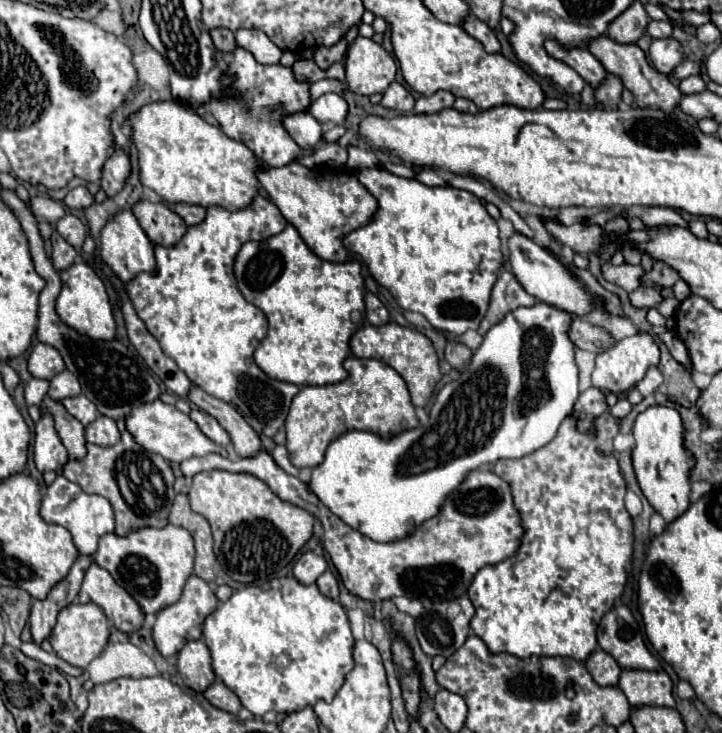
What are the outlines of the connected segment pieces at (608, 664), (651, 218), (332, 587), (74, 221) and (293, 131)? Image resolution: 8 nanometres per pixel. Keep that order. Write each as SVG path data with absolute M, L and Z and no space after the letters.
M597 648L587 660L585 660L585 668L591 672L593 680L599 686L611 686L617 684L619 674L621 674L621 666L615 662L615 658L611 654L607 654L605 650Z
M645 208L641 220L645 226L659 226L659 224L687 226L687 222L675 210L667 210L667 208Z
M331 570L323 572L323 574L317 578L317 586L319 586L319 590L323 592L323 596L327 596L327 598L331 598L331 600L339 600L339 582L337 582L337 578L333 576Z
M67 214L63 216L57 224L55 224L57 232L75 248L75 250L81 250L85 238L87 238L87 226L73 214Z
M299 112L299 114L287 116L285 118L285 128L289 130L293 140L303 150L313 150L323 140L323 128L309 112Z

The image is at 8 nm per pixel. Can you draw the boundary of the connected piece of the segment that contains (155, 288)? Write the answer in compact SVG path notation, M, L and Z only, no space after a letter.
M257 196L257 200L259 204L255 206L251 204L237 212L229 212L221 206L209 206L205 220L201 224L189 226L185 236L175 246L165 248L161 244L153 244L157 260L155 274L153 272L137 274L125 286L125 290L133 302L137 316L145 322L147 330L159 340L165 356L173 358L175 364L187 374L187 378L193 384L203 388L207 394L231 404L255 432L271 438L283 426L291 400L299 392L299 386L273 380L255 364L253 352L259 346L259 342L267 336L269 324L265 314L243 298L233 274L235 256L245 242L271 238L283 232L283 228L287 226L287 220L269 198Z

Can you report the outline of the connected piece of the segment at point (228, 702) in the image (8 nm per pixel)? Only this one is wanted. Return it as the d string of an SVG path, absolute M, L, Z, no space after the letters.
M219 678L203 692L203 696L205 696L213 706L217 706L219 710L225 710L225 712L231 712L231 714L237 714L239 708L241 708L239 698L237 698Z

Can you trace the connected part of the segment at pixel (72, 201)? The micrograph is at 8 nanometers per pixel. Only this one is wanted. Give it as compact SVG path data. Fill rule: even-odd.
M77 186L73 190L67 192L65 200L63 200L71 210L83 210L83 208L89 208L95 200L93 200L93 194L87 190L87 186Z

